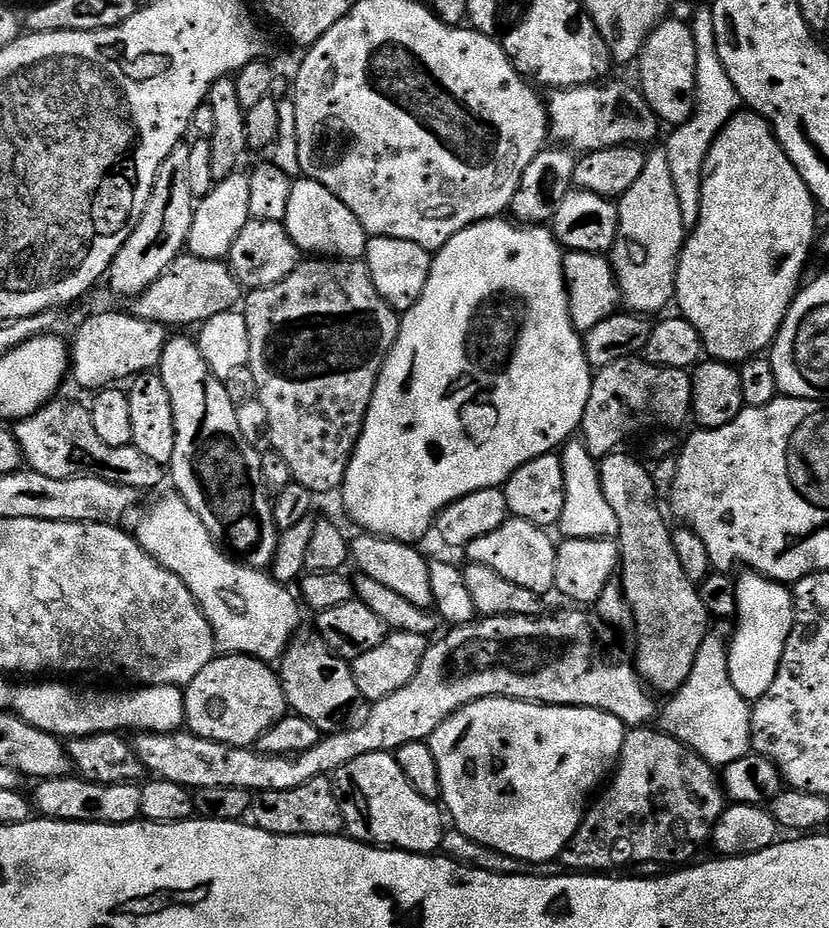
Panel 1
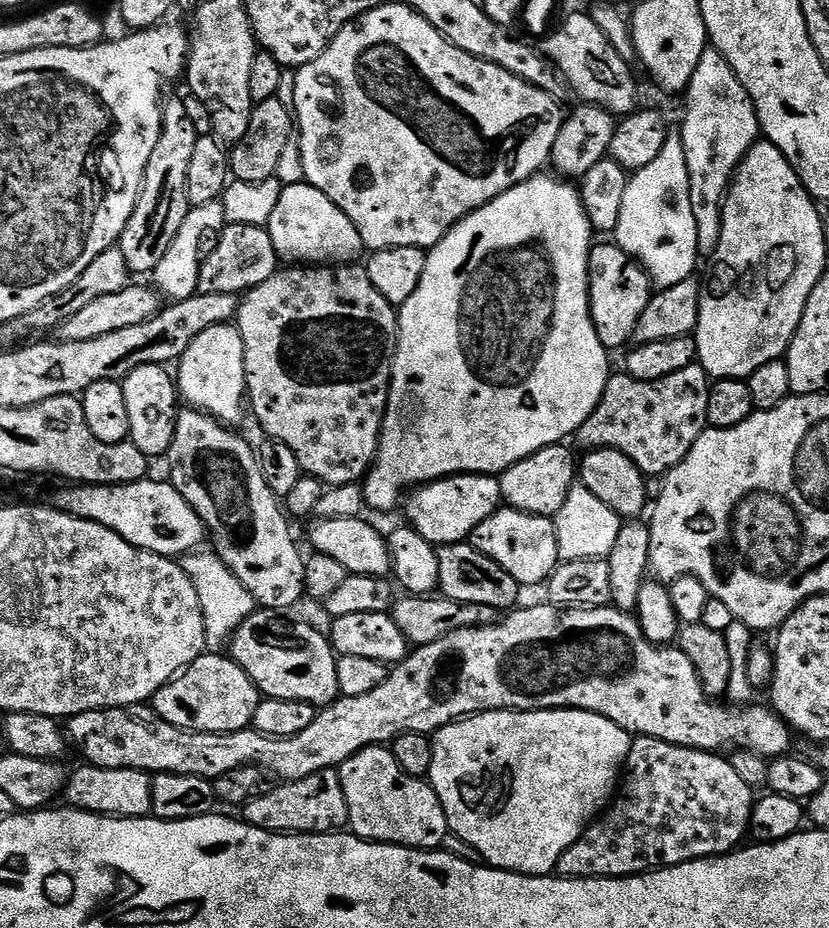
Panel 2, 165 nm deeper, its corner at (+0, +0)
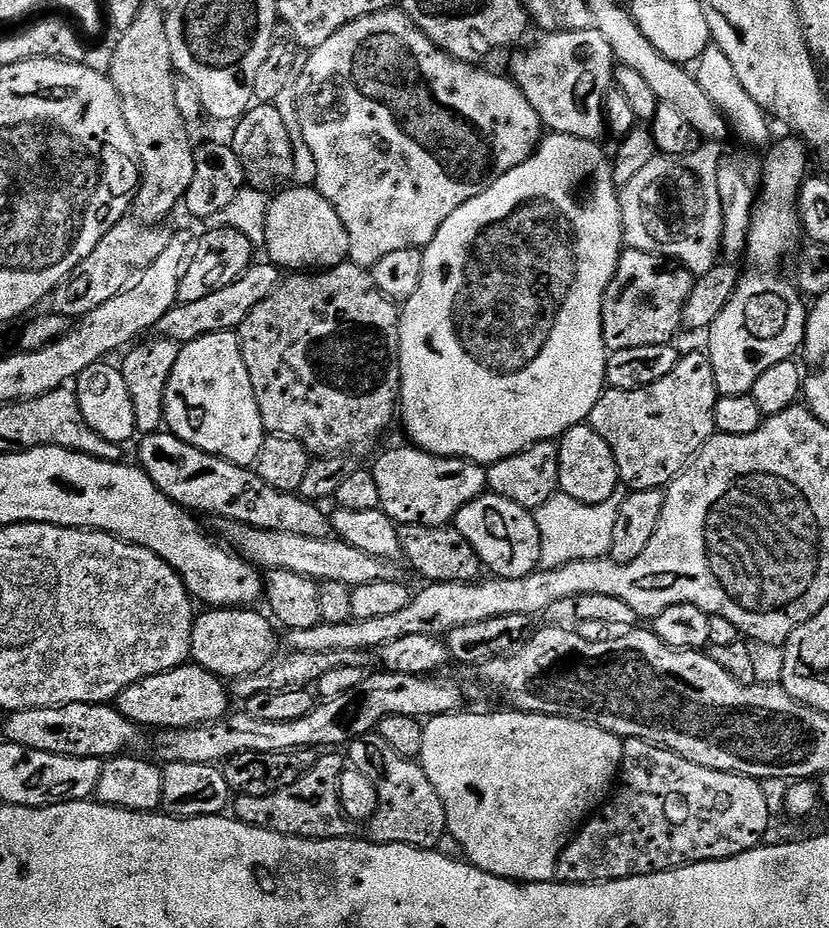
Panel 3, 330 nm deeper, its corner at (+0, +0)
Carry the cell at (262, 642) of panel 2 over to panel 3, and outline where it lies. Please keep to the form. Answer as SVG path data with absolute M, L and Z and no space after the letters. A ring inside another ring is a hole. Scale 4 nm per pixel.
M212 608L195 617L192 625L191 659L199 668L221 678L249 676L278 656L273 621L256 610L238 608Z

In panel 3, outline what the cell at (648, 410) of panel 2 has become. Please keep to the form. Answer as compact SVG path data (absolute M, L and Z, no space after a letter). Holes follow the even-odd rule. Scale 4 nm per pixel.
M703 351L681 355L678 366L666 374L666 378L658 378L645 388L638 390L618 390L608 388L600 395L594 410L590 410L587 424L610 446L614 454L614 462L618 462L620 483L629 490L664 490L668 485L692 463L697 452L716 432L714 422L714 406L718 399L714 382L714 366L708 361Z

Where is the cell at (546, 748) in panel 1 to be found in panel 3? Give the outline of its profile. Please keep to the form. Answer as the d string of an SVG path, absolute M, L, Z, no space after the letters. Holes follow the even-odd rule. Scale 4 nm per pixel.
M461 710L450 716L433 716L424 724L422 734L422 754L418 763L423 768L430 786L438 790L442 806L448 819L447 835L462 842L462 850L467 863L481 868L486 874L494 874L503 880L514 880L522 884L546 884L556 880L556 867L564 847L576 835L578 829L589 816L593 815L609 799L620 775L620 766L624 763L624 740L613 732L602 730L593 724L581 720L571 720L565 716L539 716L537 712L507 710L508 712L468 712Z

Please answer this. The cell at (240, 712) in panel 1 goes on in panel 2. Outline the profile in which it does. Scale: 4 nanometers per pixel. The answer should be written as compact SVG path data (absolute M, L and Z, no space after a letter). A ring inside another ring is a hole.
M205 654L199 656L194 663L192 663L188 668L185 668L175 680L172 680L167 686L162 690L158 690L152 695L150 701L150 707L155 710L160 717L162 717L166 722L170 722L174 726L179 728L185 728L187 732L242 732L245 731L251 725L252 719L254 718L254 710L258 710L262 699L262 693L256 689L256 684L252 681L246 674L246 670L242 670L242 666L238 666L236 661L229 658L227 655L220 656L224 654Z

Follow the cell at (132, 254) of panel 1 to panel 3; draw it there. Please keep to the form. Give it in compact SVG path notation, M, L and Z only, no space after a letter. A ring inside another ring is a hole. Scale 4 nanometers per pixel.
M146 2L138 10L138 16L134 18L134 22L130 22L130 26L125 32L119 33L118 39L120 41L117 42L116 49L112 52L112 61L109 62L108 68L106 67L107 75L112 81L114 90L118 90L118 98L122 106L122 114L126 118L126 126L130 126L130 134L134 134L134 143L138 146L138 154L140 155L140 187L134 193L130 212L139 224L150 224L153 226L163 225L165 223L164 219L175 208L178 208L178 202L183 201L186 190L190 190L190 182L194 179L197 157L194 148L192 152L192 140L188 137L190 126L186 122L182 122L182 114L178 114L178 101L174 99L174 82L176 81L177 73L173 69L172 59L170 58L170 42L166 38L166 26L164 25L165 15L165 9L158 7L155 2Z

